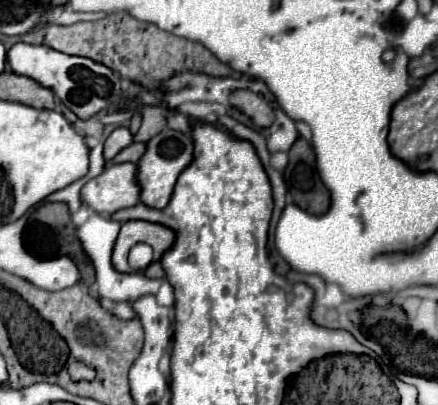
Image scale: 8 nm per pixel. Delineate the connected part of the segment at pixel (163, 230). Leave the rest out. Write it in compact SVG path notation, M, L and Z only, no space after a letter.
M140 219L122 223L122 229L118 233L118 239L112 251L112 265L116 271L120 273L132 271L128 265L128 251L136 243L148 243L154 249L154 261L160 261L162 253L166 253L174 245L174 231L160 223L150 223Z

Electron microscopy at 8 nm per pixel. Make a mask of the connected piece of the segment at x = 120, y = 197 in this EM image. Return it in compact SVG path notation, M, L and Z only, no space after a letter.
M106 165L104 171L90 179L82 191L80 199L84 205L102 215L112 215L120 209L134 207L140 201L140 187L136 183L136 165Z

